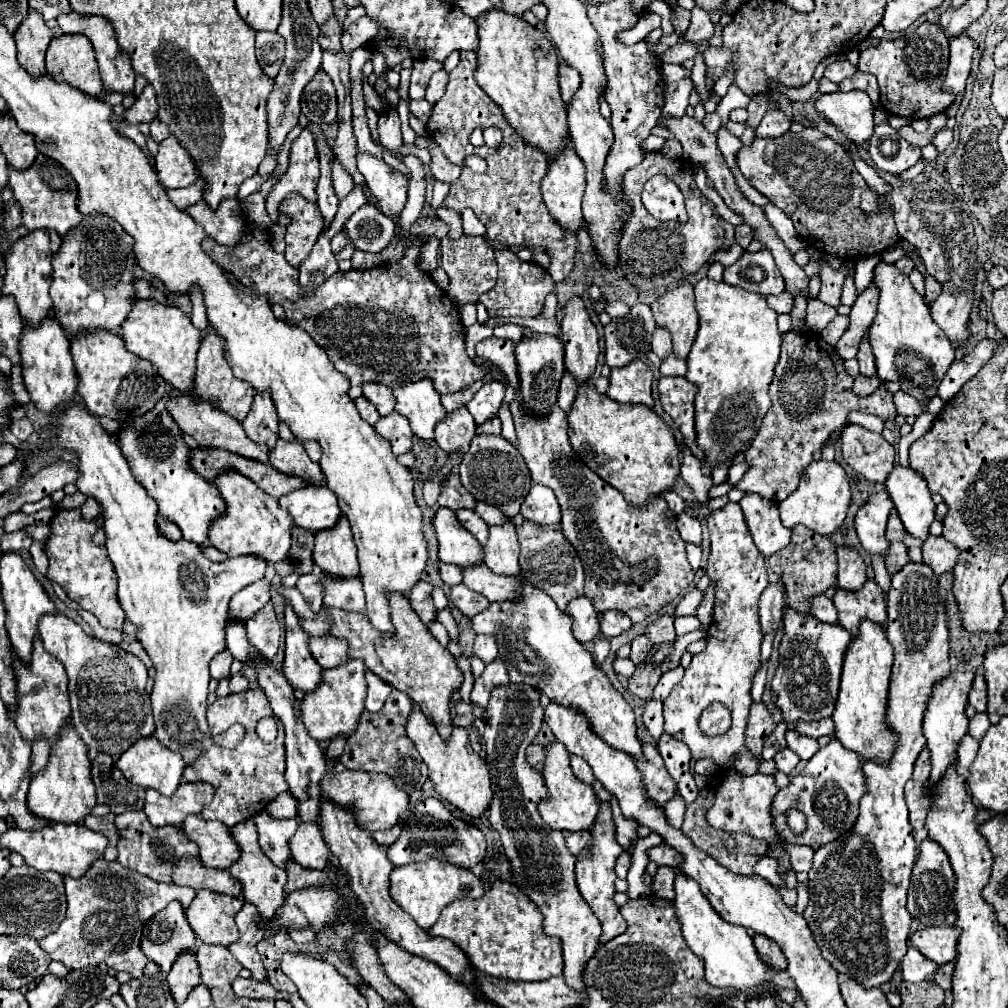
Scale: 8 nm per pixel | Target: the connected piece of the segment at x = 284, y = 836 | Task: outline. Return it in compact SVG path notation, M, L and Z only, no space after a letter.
M264 812L260 816L252 818L254 824L258 826L260 832L260 848L264 850L264 854L270 856L270 860L284 868L284 864L290 860L290 836L296 832L298 828L298 820L268 820L268 816L264 816Z

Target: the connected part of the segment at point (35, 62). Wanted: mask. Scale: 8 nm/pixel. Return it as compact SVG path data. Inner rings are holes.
M30 10L24 24L16 30L14 42L18 48L20 66L26 68L26 72L34 78L40 78L46 74L44 54L50 40L52 40L52 32L44 24L44 20L40 20L40 14Z

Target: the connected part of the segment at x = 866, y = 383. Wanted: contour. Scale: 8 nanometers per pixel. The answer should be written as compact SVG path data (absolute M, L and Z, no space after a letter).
M858 376L856 380L854 380L854 392L858 394L858 396L870 396L876 388L880 386L880 380L876 378L876 380L864 380L864 376Z

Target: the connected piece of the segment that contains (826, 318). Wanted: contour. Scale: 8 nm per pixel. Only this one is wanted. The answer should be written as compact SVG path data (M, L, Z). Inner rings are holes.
M809 298L806 309L806 328L814 333L821 333L830 321L837 315L832 308L817 298Z

